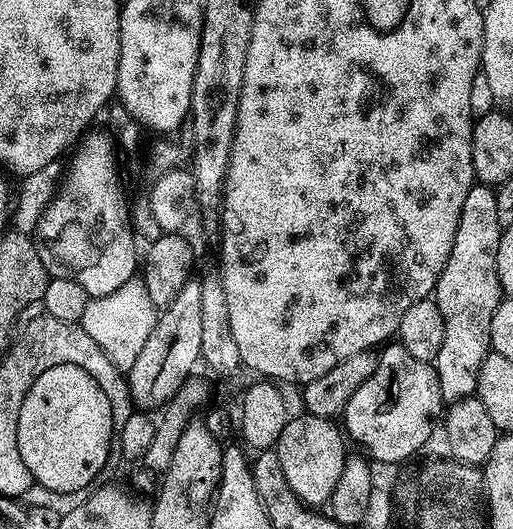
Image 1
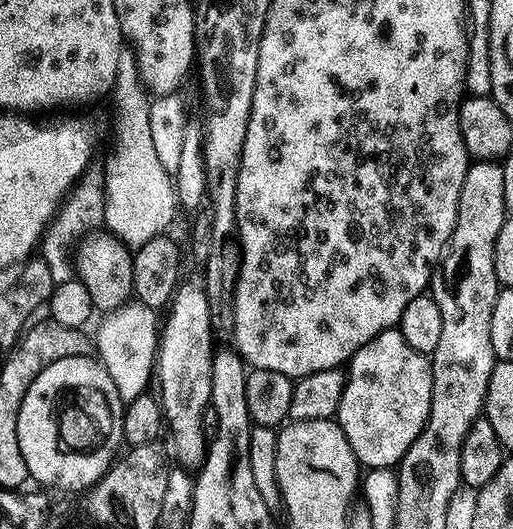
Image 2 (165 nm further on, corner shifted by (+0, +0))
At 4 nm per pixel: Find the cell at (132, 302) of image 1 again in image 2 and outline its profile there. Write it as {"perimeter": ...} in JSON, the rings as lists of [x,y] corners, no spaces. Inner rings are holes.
{"perimeter":[[[128,302],[115,312],[107,313],[96,328],[95,355],[110,374],[118,394],[125,402],[145,395],[149,391],[148,383],[153,383],[158,347],[156,316],[157,309],[147,308],[139,302]]]}

